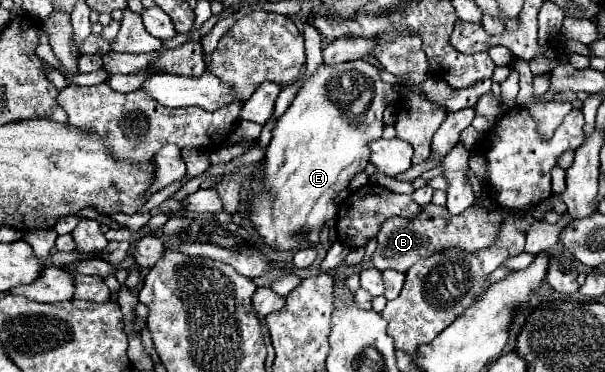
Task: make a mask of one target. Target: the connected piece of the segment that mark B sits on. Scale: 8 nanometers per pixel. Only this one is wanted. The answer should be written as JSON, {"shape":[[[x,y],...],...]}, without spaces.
{"shape":[[[424,204],[422,212],[414,218],[402,218],[402,216],[392,216],[382,224],[376,240],[378,248],[372,256],[372,266],[376,270],[388,270],[394,268],[398,272],[406,272],[410,266],[414,266],[418,260],[432,256],[434,252],[446,250],[446,248],[460,248],[464,252],[476,252],[482,248],[488,248],[494,244],[500,224],[490,222],[490,212],[482,206],[470,206],[466,212],[454,216],[448,212],[444,206],[436,204]]]}

